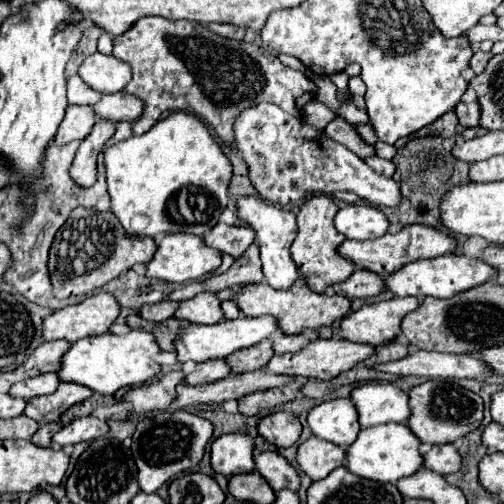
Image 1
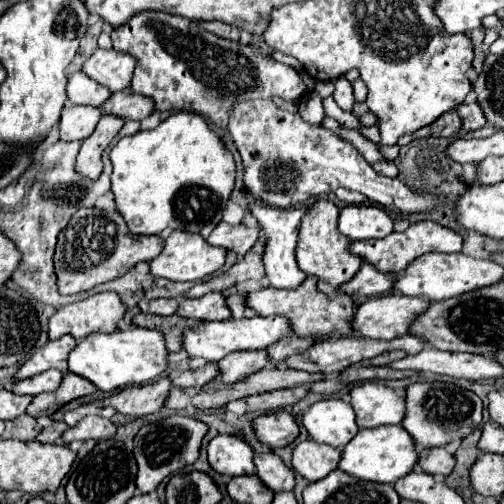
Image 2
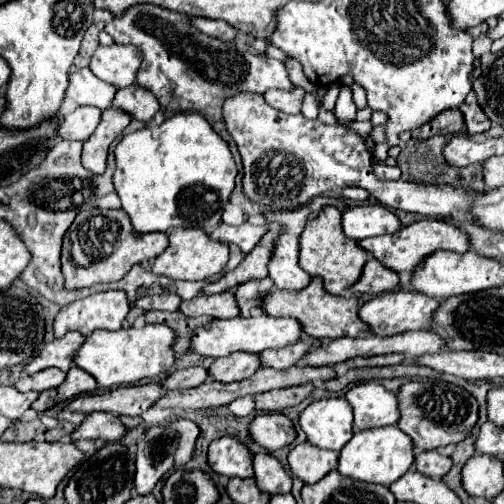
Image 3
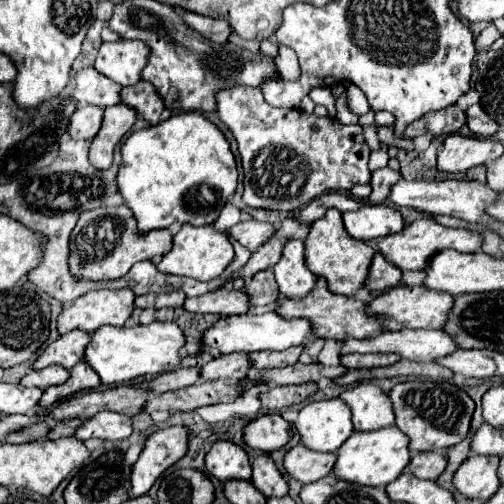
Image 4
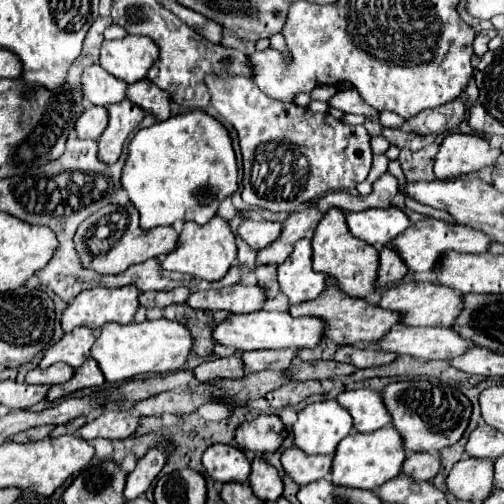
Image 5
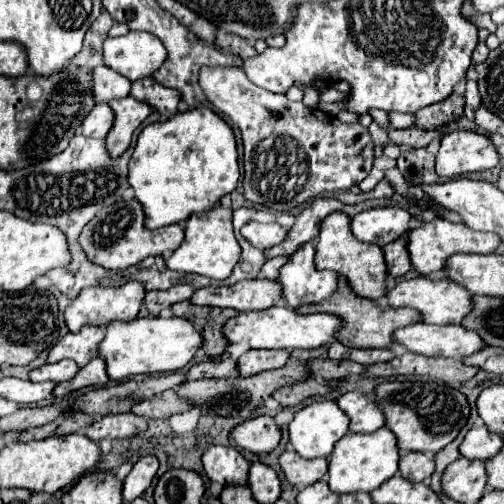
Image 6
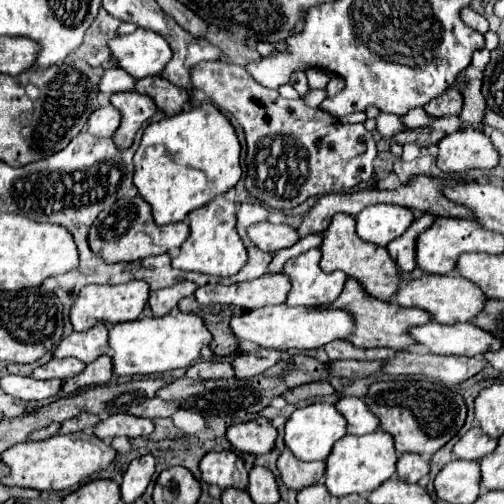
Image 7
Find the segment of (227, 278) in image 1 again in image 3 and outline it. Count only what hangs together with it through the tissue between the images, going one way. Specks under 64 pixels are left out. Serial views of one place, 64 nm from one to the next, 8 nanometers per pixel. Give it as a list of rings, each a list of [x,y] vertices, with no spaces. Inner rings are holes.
[[[276,228],[268,230],[268,232],[262,236],[260,244],[256,244],[256,248],[244,256],[244,260],[236,266],[236,270],[224,274],[224,276],[222,276],[220,280],[216,280],[216,282],[206,284],[206,286],[200,290],[200,294],[226,292],[226,290],[230,290],[232,286],[240,286],[240,284],[244,284],[244,282],[248,282],[248,280],[260,280],[260,278],[264,278],[266,272],[268,272],[266,268],[268,268],[268,260],[270,260],[270,256],[272,256],[272,248],[274,248],[274,238],[276,238],[276,236],[278,236],[278,230],[276,230]]]

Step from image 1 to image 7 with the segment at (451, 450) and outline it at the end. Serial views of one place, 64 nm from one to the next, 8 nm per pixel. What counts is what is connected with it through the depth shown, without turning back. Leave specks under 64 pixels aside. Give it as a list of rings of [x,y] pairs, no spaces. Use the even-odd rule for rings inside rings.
[[[402,454],[396,464],[396,474],[400,480],[406,480],[410,484],[418,482],[422,476],[430,472],[430,462],[420,454]]]

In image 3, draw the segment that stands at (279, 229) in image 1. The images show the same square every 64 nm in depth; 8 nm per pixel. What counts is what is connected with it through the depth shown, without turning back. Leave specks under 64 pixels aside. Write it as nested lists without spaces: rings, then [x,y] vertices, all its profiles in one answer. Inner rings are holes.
[[[318,196],[318,198],[314,198],[312,202],[304,204],[302,208],[296,208],[296,210],[286,210],[286,212],[264,212],[264,214],[262,214],[268,226],[270,226],[270,224],[278,224],[278,226],[280,226],[280,236],[276,238],[276,244],[274,244],[274,250],[272,250],[272,260],[268,262],[268,276],[270,276],[270,280],[274,282],[276,288],[280,288],[280,290],[302,290],[302,288],[308,286],[310,274],[306,274],[306,272],[298,266],[300,232],[304,230],[306,222],[312,220],[312,218],[322,210],[322,206],[326,206],[326,204],[334,204],[334,206],[340,208],[340,210],[346,208],[342,200],[330,200],[330,198]]]

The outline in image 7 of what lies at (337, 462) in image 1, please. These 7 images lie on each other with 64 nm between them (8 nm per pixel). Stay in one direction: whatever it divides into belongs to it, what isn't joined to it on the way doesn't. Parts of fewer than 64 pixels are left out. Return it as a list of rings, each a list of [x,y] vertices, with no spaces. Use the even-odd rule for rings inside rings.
[[[284,450],[278,458],[278,470],[282,476],[282,482],[292,490],[302,490],[306,486],[312,486],[324,476],[324,462],[300,462],[290,450]],[[296,486],[296,488],[294,488]]]

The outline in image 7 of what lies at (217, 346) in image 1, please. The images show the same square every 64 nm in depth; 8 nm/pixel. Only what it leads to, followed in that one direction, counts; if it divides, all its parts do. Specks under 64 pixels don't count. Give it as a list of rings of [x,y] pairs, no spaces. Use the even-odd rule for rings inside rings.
[[[288,304],[256,308],[242,316],[234,316],[230,320],[230,330],[240,342],[250,340],[262,348],[274,348],[274,350],[322,348],[332,340],[344,340],[344,336],[348,336],[352,328],[354,328],[354,320],[344,310],[318,310],[318,308],[306,308],[306,306],[292,308]]]

